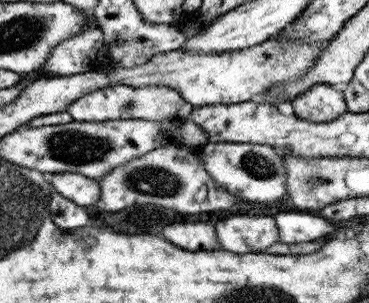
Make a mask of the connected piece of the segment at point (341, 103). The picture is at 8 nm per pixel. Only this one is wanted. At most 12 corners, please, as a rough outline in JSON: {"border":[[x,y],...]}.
{"border":[[326,84],[291,100],[308,122],[330,122],[348,112],[344,93]]}

